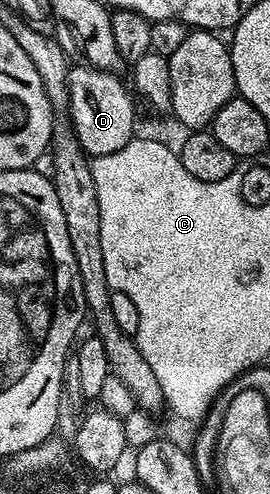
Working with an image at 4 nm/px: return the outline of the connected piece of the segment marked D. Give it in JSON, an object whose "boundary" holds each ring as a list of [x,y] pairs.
{"boundary":[[[72,66],[68,72],[66,110],[71,113],[70,130],[79,143],[80,150],[87,157],[117,153],[117,149],[125,149],[125,145],[129,145],[129,141],[136,138],[136,100],[128,86],[126,89],[115,73],[101,67],[82,66]]]}

